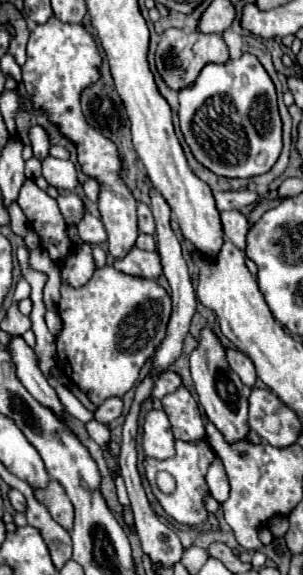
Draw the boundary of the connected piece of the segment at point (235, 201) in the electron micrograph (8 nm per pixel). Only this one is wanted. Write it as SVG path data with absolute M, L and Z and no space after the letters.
M227 191L227 193L215 193L217 209L241 209L247 205L253 205L257 201L259 193L257 191Z

